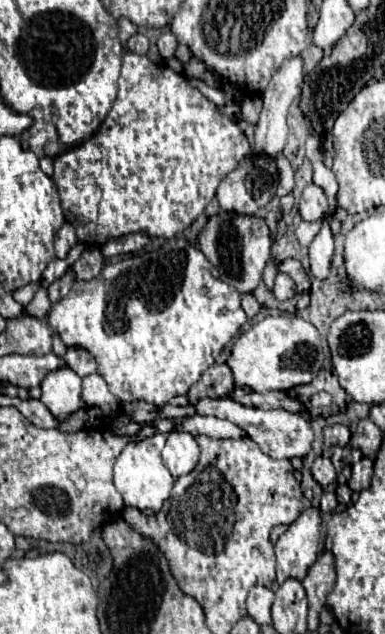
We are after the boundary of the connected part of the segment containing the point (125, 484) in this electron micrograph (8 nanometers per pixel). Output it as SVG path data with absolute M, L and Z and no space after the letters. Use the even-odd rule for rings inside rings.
M156 433L140 441L128 441L122 453L118 455L114 463L114 485L122 493L126 507L136 507L140 511L146 511L146 509L160 511L162 503L170 497L170 491L174 487L174 477L162 465L162 459L160 459L160 451L169 434Z

